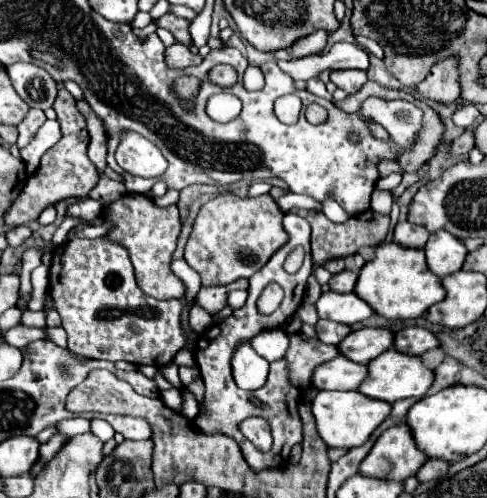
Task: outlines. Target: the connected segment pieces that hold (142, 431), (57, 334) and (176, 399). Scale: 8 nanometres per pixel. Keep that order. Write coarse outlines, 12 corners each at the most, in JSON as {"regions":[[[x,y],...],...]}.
{"regions":[[[81,414],[103,418],[131,440],[151,436],[147,420],[117,414]],[[61,326],[45,328],[47,340],[57,346],[67,344],[67,334]],[[177,388],[163,390],[161,400],[165,406],[179,410],[181,392]]]}

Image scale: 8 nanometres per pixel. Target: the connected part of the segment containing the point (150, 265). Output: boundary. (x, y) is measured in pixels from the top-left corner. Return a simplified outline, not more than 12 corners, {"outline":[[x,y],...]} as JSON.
{"outline":[[143,194],[105,206],[103,238],[129,252],[137,284],[159,300],[185,294],[171,272],[177,204]]}

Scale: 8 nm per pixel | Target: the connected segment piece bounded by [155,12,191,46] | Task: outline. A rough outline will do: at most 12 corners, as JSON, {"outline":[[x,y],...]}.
{"outline":[[169,12],[155,24],[175,36],[177,42],[189,46],[189,20]]}

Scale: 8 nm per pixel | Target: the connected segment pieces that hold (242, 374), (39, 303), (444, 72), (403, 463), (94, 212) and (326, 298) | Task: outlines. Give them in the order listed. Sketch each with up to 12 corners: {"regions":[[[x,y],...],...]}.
{"regions":[[[241,344],[231,360],[239,388],[259,390],[269,362]],[[49,269],[31,273],[32,298],[29,310],[43,310]],[[457,58],[435,64],[415,90],[425,100],[459,98]],[[407,424],[387,428],[359,474],[403,482],[427,456]],[[83,198],[67,208],[65,218],[91,224],[103,206]],[[325,292],[315,308],[319,318],[347,326],[373,314],[351,294]]]}

